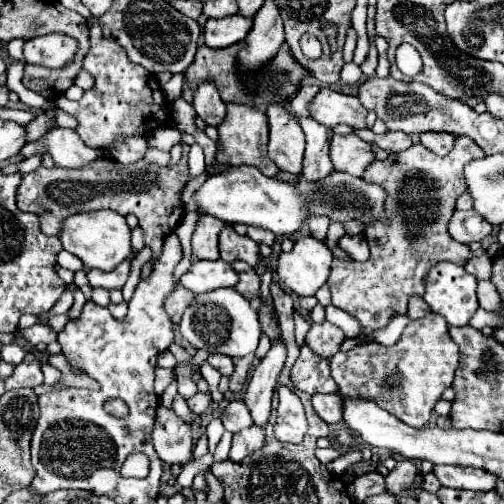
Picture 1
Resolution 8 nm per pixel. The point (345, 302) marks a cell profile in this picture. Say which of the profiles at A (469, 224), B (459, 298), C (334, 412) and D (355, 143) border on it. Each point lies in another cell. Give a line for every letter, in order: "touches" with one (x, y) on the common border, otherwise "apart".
A: touches (450, 234)
B: touches (436, 264)
C: apart
D: touches (368, 166)

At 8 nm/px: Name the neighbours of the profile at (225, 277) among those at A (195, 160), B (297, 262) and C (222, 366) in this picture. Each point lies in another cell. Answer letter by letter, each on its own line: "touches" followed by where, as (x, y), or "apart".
A: apart
B: apart
C: apart

